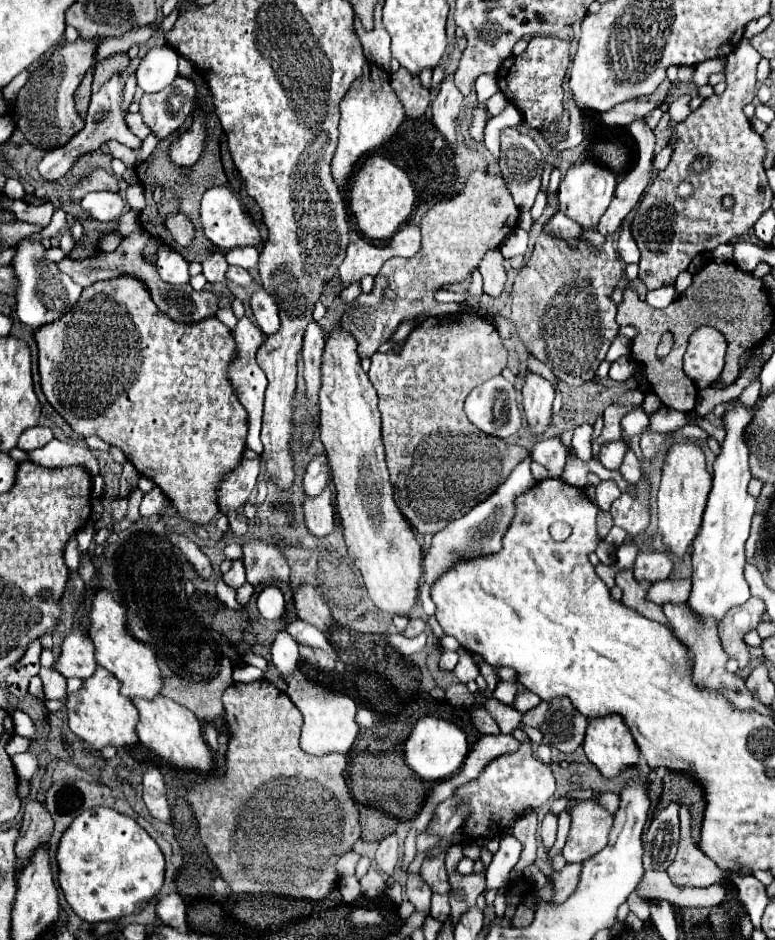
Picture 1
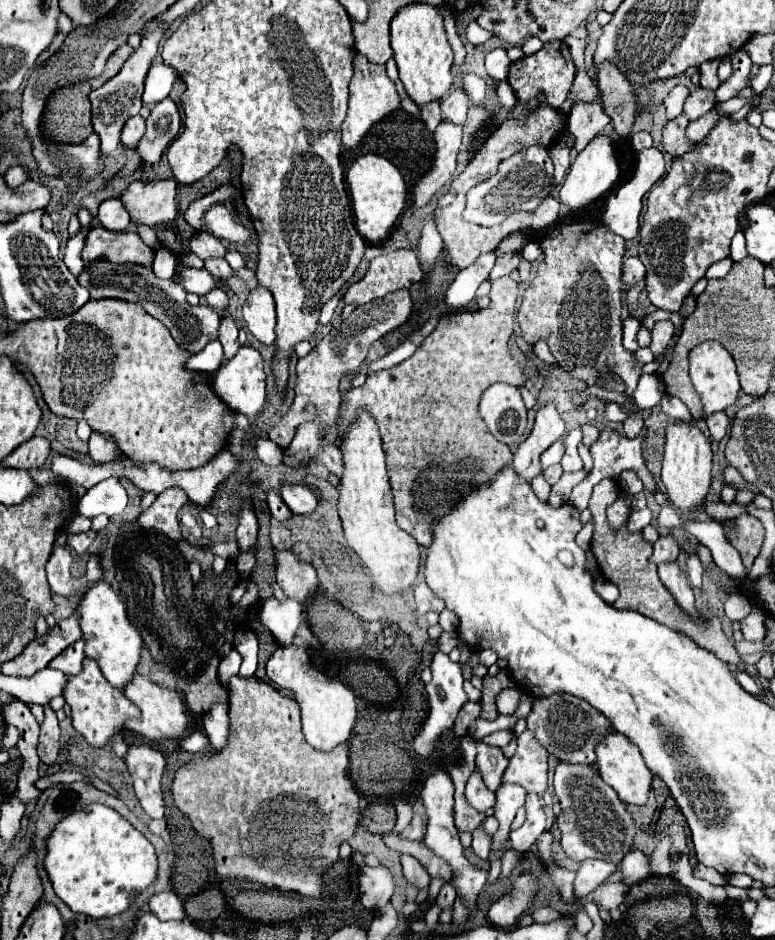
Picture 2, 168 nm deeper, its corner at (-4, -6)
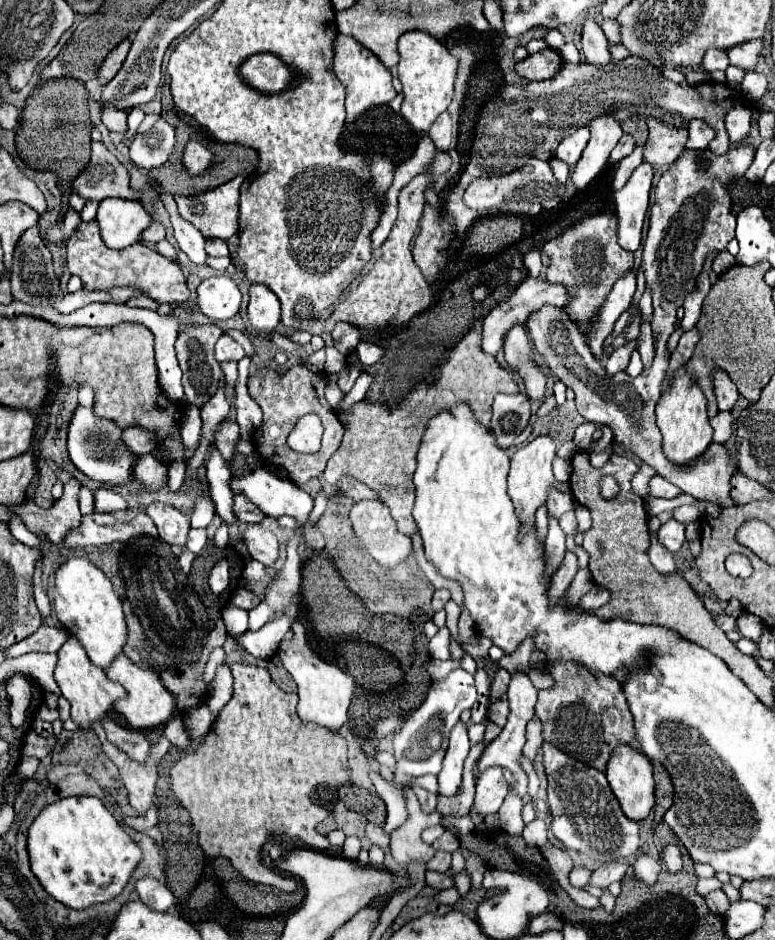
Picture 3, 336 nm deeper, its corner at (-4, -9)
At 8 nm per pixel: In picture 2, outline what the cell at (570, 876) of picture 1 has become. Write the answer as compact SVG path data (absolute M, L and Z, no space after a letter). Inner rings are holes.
M598 859L582 861L582 865L578 869L578 875L576 875L576 881L574 881L576 895L586 897L598 885L602 885L614 871L616 871L616 865L606 863L606 861L598 861Z

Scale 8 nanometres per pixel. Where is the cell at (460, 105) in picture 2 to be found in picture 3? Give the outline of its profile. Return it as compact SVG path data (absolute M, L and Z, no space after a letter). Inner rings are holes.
M448 110L442 112L442 116L438 116L438 120L428 130L428 134L434 140L438 150L448 150L450 138L452 138L452 122L450 122L450 112Z

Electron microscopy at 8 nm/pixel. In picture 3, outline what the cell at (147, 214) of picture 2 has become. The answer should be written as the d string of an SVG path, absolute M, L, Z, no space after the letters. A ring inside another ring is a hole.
M152 222L152 224L142 232L142 242L144 242L144 244L156 244L156 242L164 240L164 236L166 236L164 228L162 228L160 224Z

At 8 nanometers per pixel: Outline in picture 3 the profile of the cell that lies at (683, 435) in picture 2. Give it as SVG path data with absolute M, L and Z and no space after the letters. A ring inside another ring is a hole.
M684 368L676 370L674 380L672 380L672 390L666 392L658 404L656 404L656 424L664 436L664 454L666 458L680 466L686 468L692 464L706 448L712 444L712 428L708 424L708 414L706 414L706 398L702 390L694 384L694 380L686 374Z

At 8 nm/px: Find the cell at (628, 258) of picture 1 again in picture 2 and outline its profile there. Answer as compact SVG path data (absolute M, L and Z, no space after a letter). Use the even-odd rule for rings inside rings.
M628 257L622 269L622 291L628 291L634 285L638 285L644 279L644 275L646 275L646 269L642 261L638 257Z

